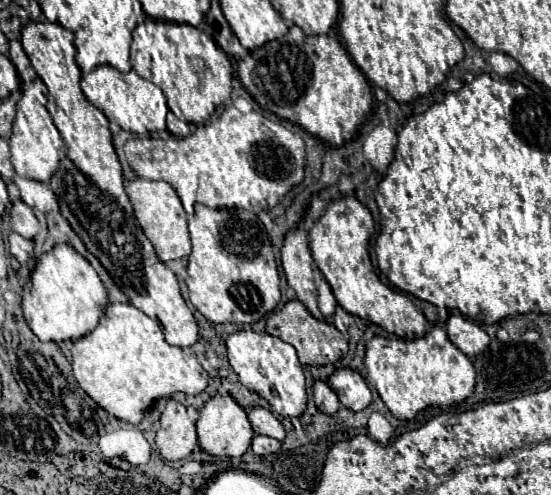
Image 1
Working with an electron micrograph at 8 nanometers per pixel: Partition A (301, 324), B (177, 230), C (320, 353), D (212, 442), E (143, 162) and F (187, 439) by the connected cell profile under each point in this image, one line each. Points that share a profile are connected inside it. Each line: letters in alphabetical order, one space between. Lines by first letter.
A C
B
D
E
F

